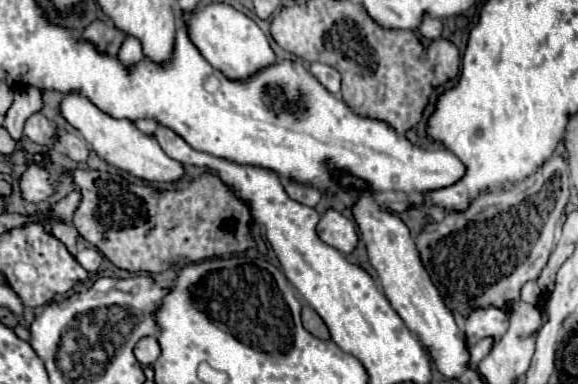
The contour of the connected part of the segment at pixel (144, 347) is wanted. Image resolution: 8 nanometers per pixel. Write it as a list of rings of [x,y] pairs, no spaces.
[[[154,336],[142,338],[142,340],[136,344],[136,348],[134,348],[134,356],[136,356],[136,360],[138,360],[142,366],[154,364],[156,358],[160,356],[160,346],[158,346],[156,338],[154,338]]]

